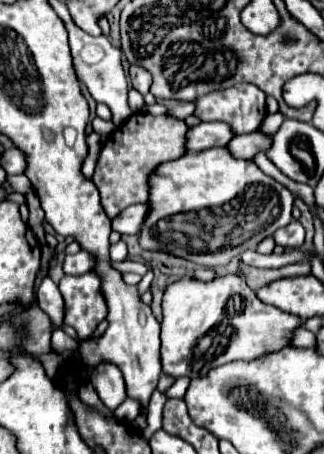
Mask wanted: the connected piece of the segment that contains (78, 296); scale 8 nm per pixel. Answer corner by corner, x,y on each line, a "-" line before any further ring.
86,272
82,276
64,275
58,284
62,298
64,298
64,324
68,324
76,330
78,340
92,338
98,324
108,316
106,300
100,292
100,286
102,286
102,278
96,272

